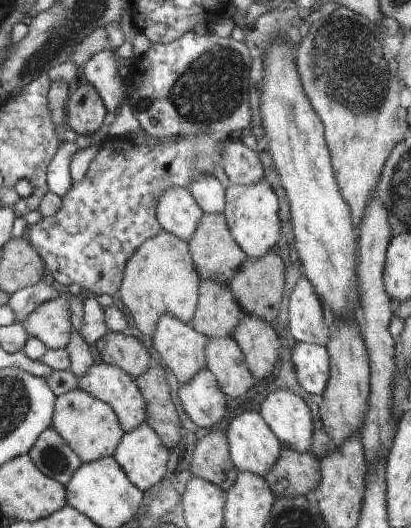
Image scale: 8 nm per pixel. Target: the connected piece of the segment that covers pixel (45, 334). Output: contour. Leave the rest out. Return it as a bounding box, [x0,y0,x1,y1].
[23,292,72,350]

